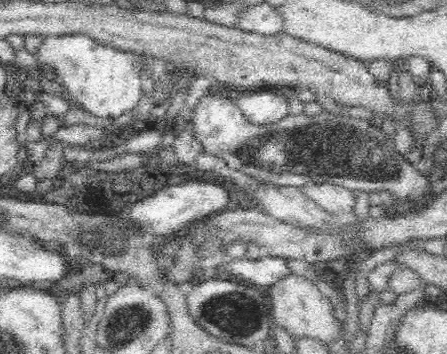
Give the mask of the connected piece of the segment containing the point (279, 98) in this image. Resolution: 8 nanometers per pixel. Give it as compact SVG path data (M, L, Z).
M253 90L242 94L235 102L251 124L266 125L289 115L291 97L286 90L277 93Z

